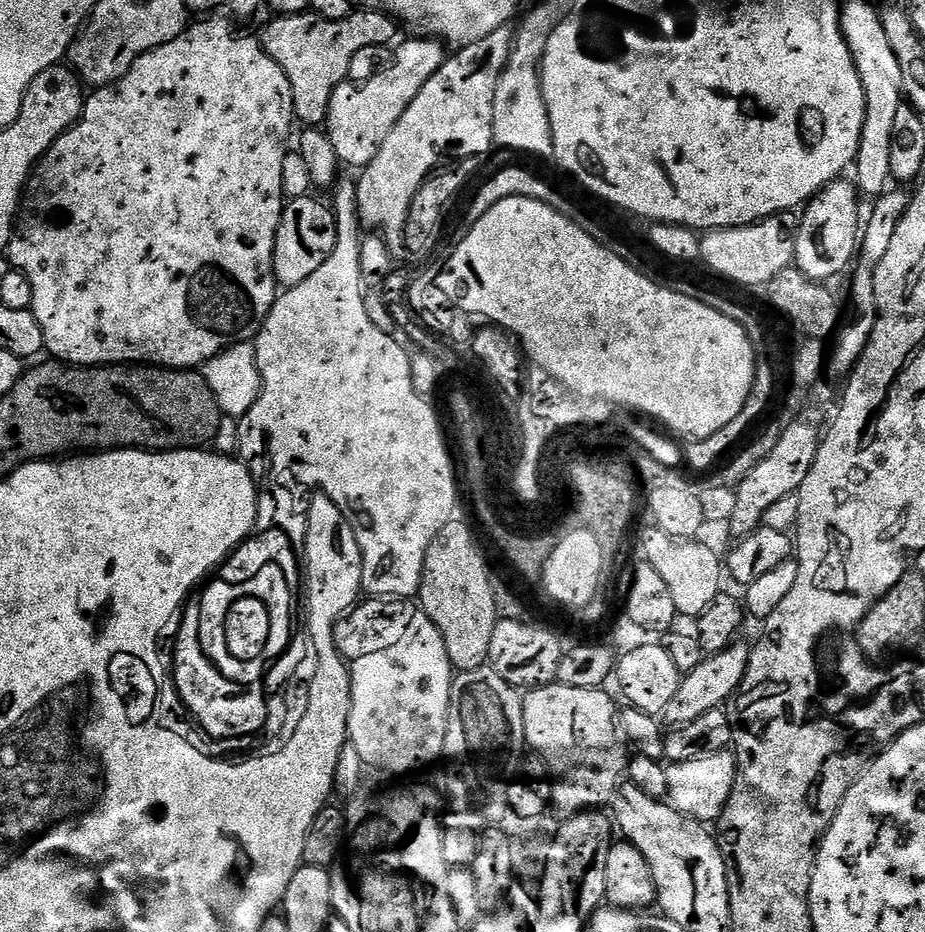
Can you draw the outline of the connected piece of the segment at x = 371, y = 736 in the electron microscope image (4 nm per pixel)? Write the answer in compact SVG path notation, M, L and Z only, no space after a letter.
M423 613L412 621L403 640L395 647L376 652L375 656L350 665L352 678L352 701L348 719L347 743L358 750L358 758L369 769L377 768L388 776L408 776L411 772L420 772L427 764L435 762L445 755L446 726L450 710L452 677L454 669L446 654L446 642L438 634L438 626L430 622Z

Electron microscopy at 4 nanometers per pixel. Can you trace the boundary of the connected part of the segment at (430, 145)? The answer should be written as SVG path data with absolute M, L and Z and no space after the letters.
M505 26L494 30L494 34L486 34L482 42L474 42L470 46L453 51L445 59L444 65L418 90L418 98L410 102L406 114L398 118L394 130L386 134L386 142L374 154L374 158L363 168L356 180L356 205L360 215L360 223L365 229L379 230L388 248L394 254L403 249L403 228L410 210L411 200L430 176L437 171L436 163L440 156L436 148L456 148L457 157L470 155L487 157L491 148L494 148L492 139L492 119L494 118L494 94L498 86L498 78L502 78L504 67L512 53L514 32L511 27Z

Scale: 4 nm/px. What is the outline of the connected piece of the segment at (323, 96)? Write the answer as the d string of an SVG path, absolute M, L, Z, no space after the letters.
M354 10L338 22L322 20L315 14L276 16L264 28L262 43L266 54L282 66L282 74L290 78L294 98L293 117L304 126L320 126L328 119L328 103L332 91L345 83L350 70L350 58L366 46L391 45L398 25L384 12Z

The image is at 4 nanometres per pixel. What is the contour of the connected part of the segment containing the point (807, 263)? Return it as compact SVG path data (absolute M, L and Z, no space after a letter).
M841 178L827 184L802 209L796 230L795 267L812 280L828 282L844 267L851 265L858 255L858 241L862 235L862 212L858 189L851 179Z

